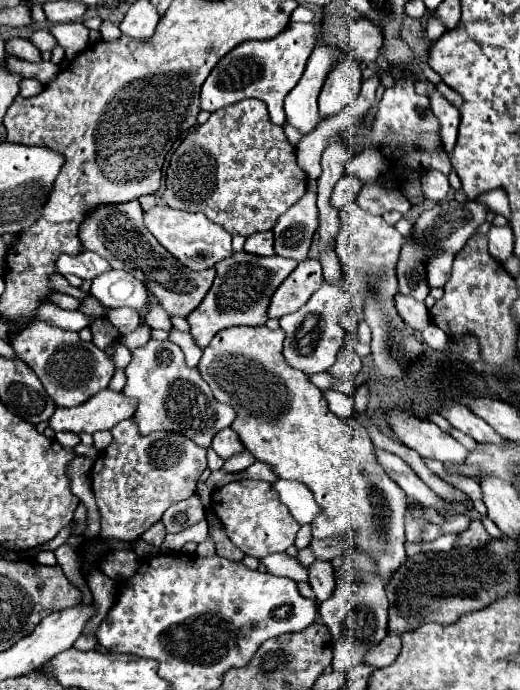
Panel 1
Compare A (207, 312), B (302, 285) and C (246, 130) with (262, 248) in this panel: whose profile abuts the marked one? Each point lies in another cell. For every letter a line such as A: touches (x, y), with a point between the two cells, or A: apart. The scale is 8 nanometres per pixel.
A: touches (256, 254)
B: apart
C: touches (259, 230)

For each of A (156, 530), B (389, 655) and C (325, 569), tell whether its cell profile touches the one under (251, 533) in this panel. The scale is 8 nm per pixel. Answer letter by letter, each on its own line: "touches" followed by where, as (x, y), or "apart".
A: apart
B: apart
C: apart

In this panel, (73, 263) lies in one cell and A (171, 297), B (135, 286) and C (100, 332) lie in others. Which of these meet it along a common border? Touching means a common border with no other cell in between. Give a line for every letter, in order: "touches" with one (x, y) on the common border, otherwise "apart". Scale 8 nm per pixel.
A: touches (99, 255)
B: touches (100, 274)
C: apart

